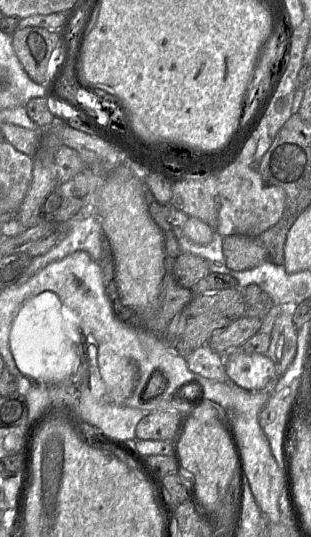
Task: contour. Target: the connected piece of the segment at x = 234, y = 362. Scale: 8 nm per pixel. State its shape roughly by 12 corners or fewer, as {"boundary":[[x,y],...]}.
{"boundary":[[232,351],[223,359],[229,381],[250,391],[275,375],[266,354]]}

